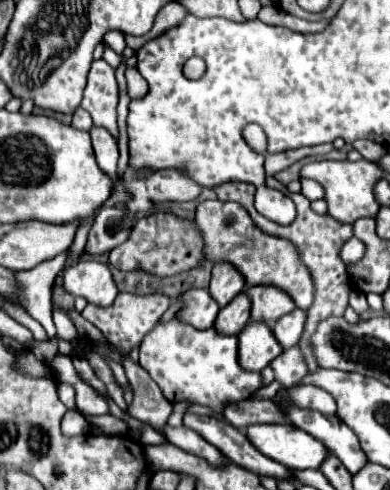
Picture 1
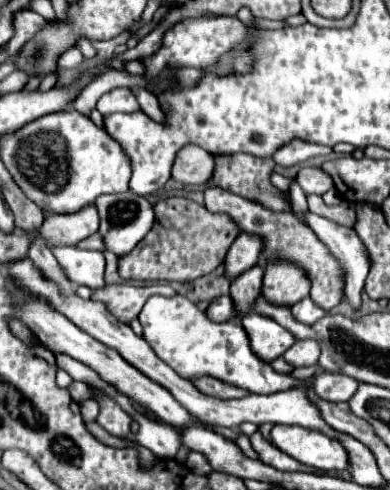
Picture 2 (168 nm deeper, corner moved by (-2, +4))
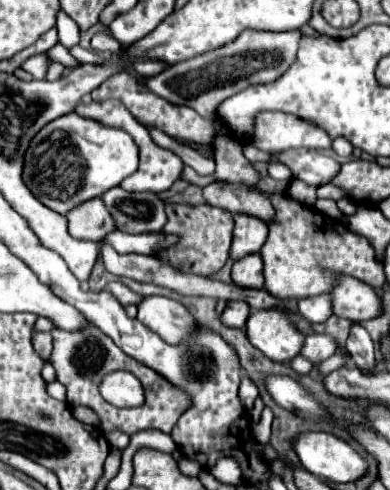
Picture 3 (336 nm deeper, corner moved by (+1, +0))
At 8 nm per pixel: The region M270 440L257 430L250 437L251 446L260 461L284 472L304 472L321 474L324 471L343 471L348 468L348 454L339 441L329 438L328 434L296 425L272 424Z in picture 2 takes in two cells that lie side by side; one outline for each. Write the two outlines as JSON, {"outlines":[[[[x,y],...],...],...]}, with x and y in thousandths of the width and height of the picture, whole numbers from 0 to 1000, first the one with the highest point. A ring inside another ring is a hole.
{"outlines":[[[[697,865],[692,906],[769,945],[828,961],[892,955],[892,927],[869,900],[841,886],[759,867]]],[[[667,878],[649,884],[641,898],[644,910],[659,924],[664,939],[700,955],[705,953],[705,957],[728,963],[779,963],[800,967],[823,967],[831,963],[828,959],[774,947],[769,941],[751,937],[751,933],[741,933],[741,929],[710,916],[700,906],[692,906],[692,898],[677,894],[677,886]]]]}

